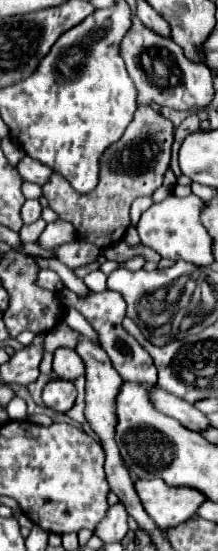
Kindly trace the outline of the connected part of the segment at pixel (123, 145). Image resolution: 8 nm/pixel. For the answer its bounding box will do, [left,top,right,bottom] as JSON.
[43,106,173,248]

